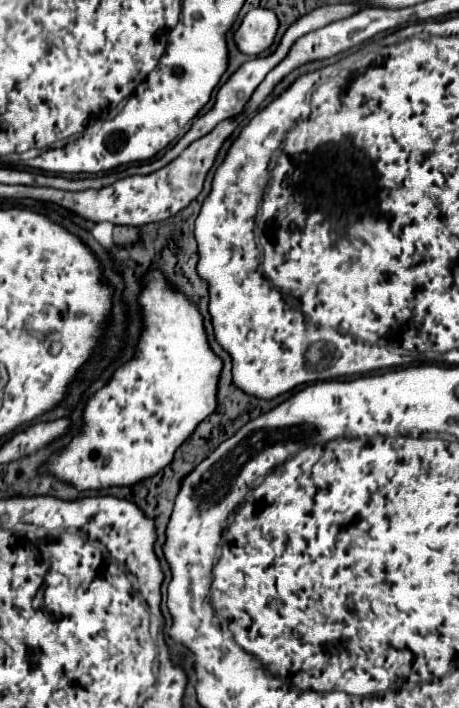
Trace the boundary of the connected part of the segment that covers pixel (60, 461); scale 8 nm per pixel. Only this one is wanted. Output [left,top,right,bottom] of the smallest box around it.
[44,272,222,490]

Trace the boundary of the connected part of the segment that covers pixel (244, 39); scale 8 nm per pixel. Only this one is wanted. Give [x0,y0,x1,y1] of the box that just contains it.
[234,8,278,56]

